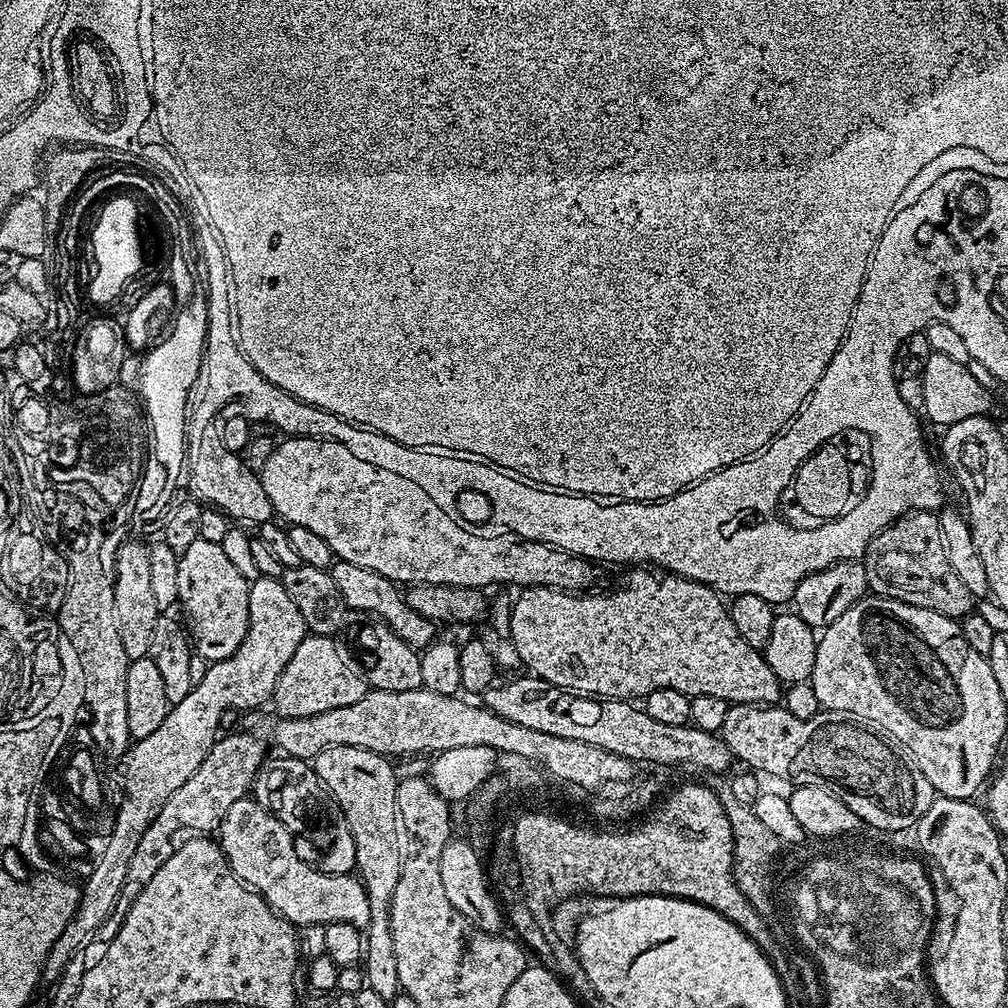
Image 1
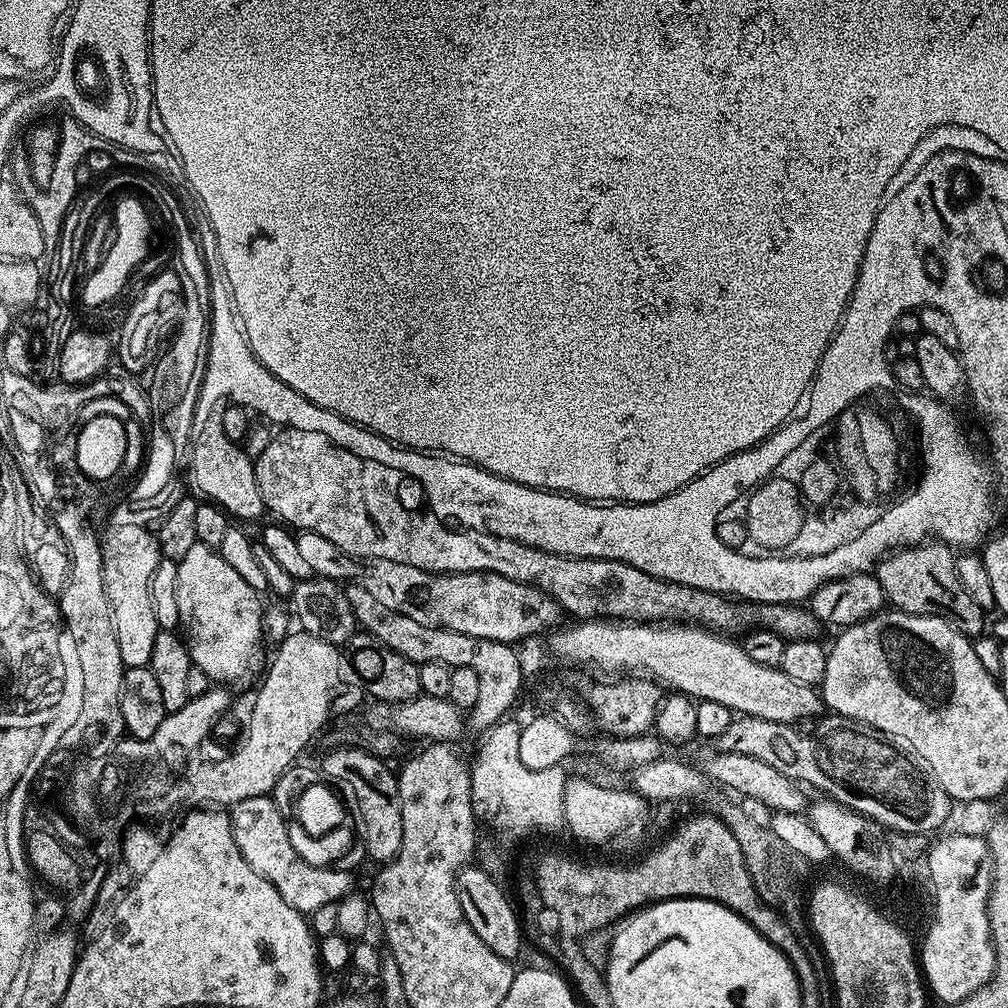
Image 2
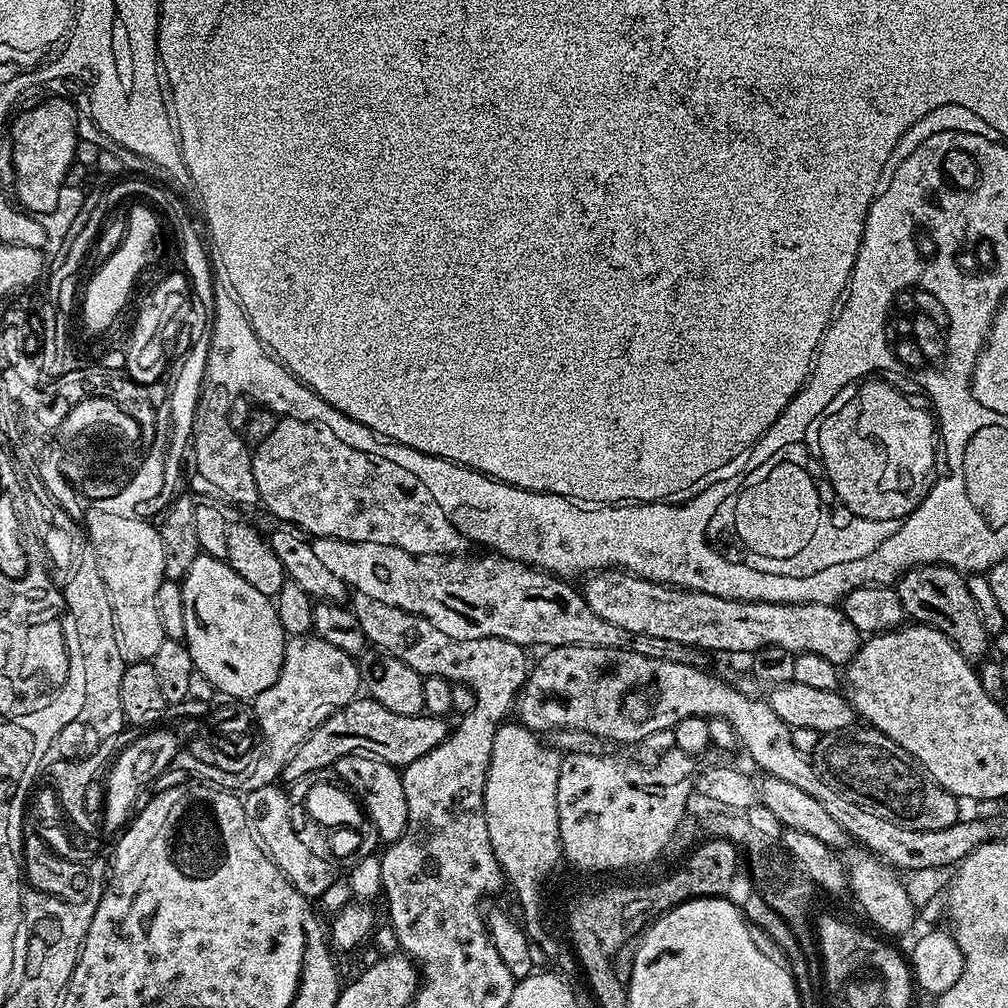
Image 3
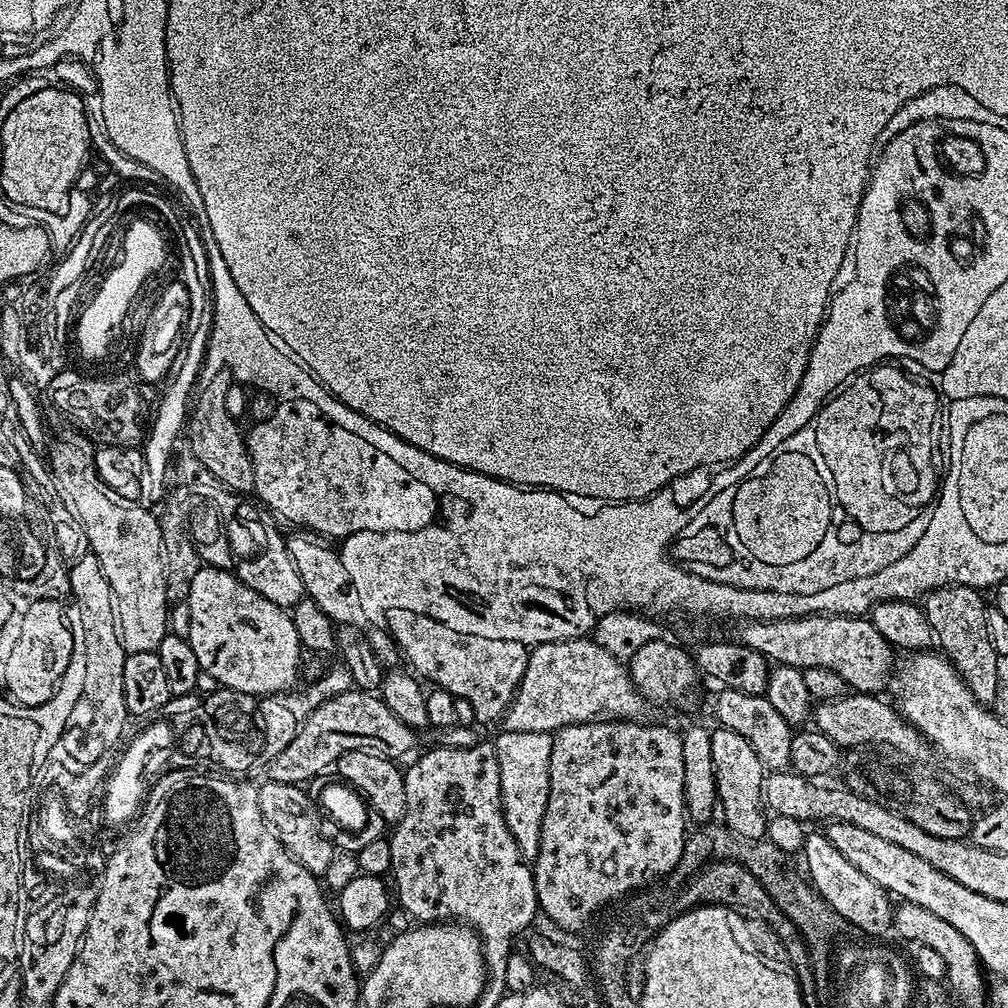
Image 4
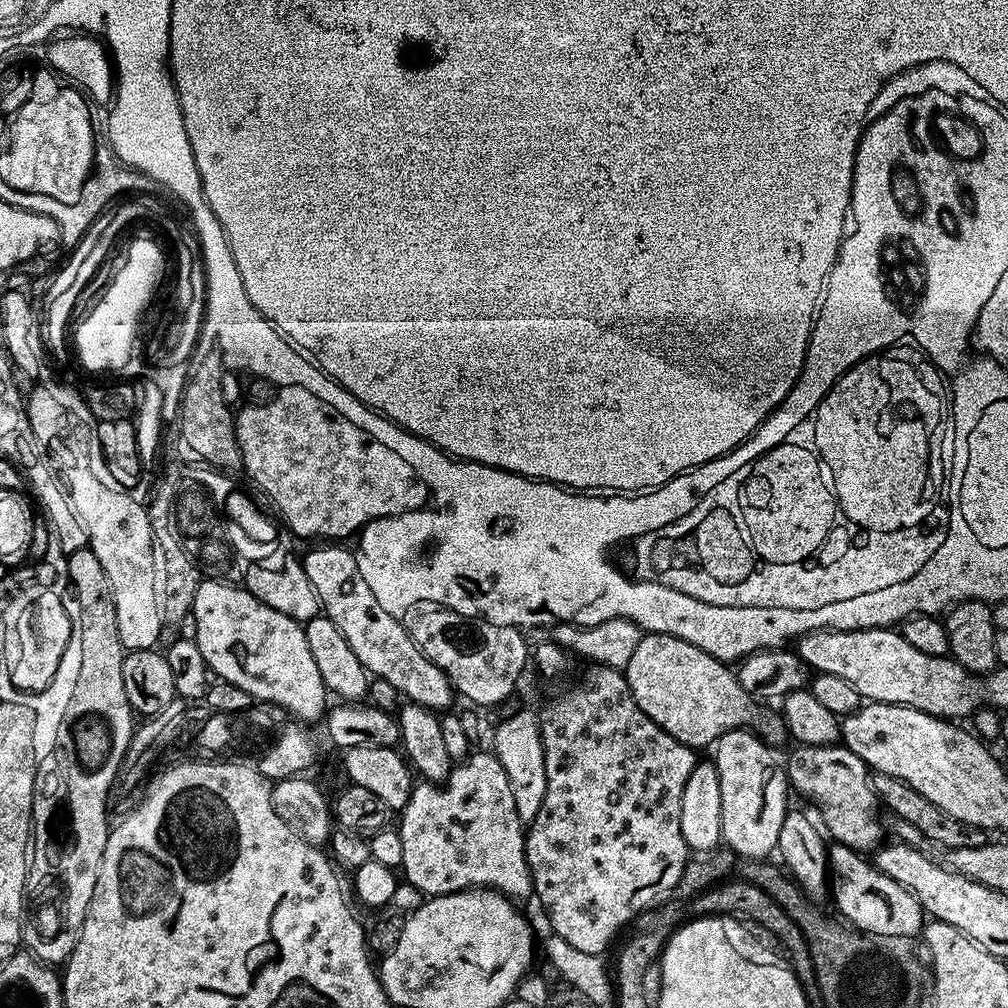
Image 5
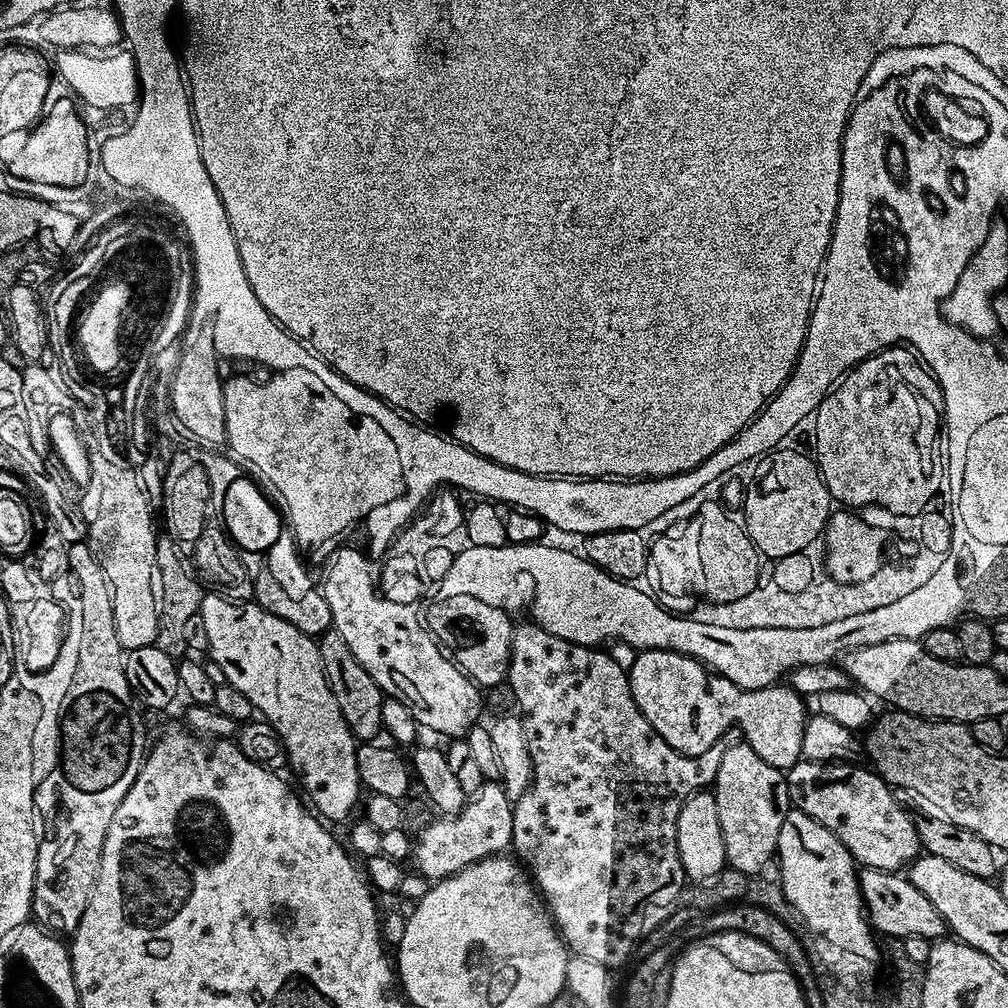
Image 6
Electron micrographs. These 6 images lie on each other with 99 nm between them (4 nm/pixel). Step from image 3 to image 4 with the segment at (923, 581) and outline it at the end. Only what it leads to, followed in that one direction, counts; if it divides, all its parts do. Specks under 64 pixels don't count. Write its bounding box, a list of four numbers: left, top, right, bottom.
[922,584,1002,706]

